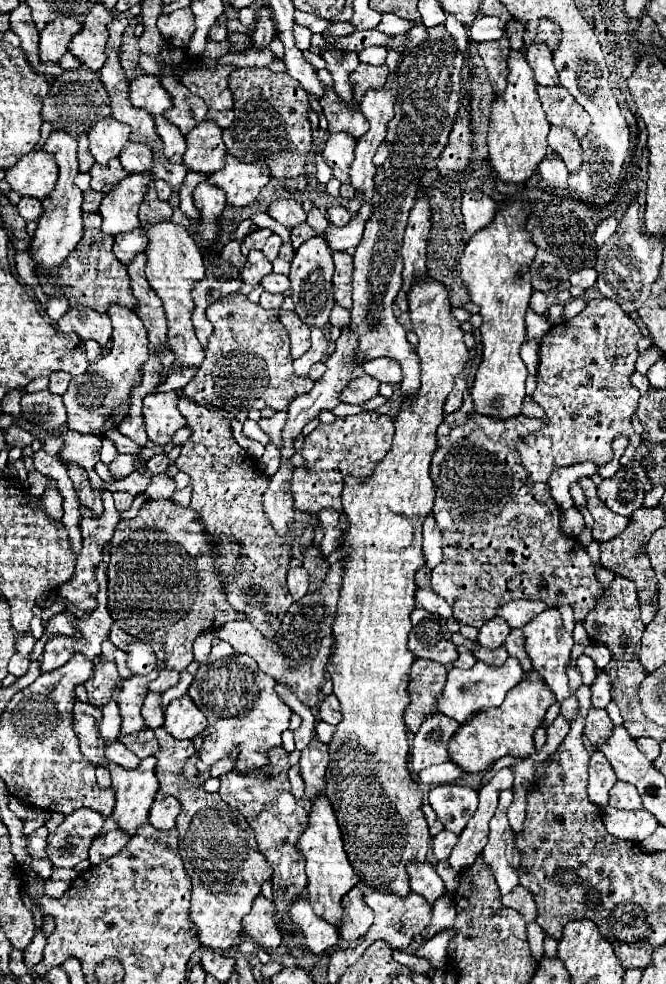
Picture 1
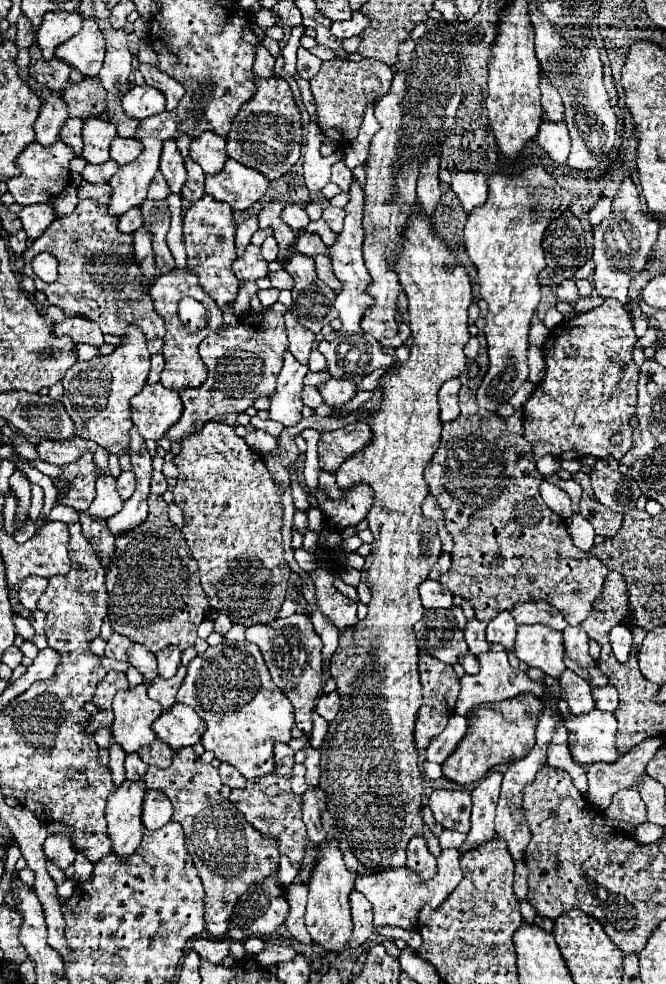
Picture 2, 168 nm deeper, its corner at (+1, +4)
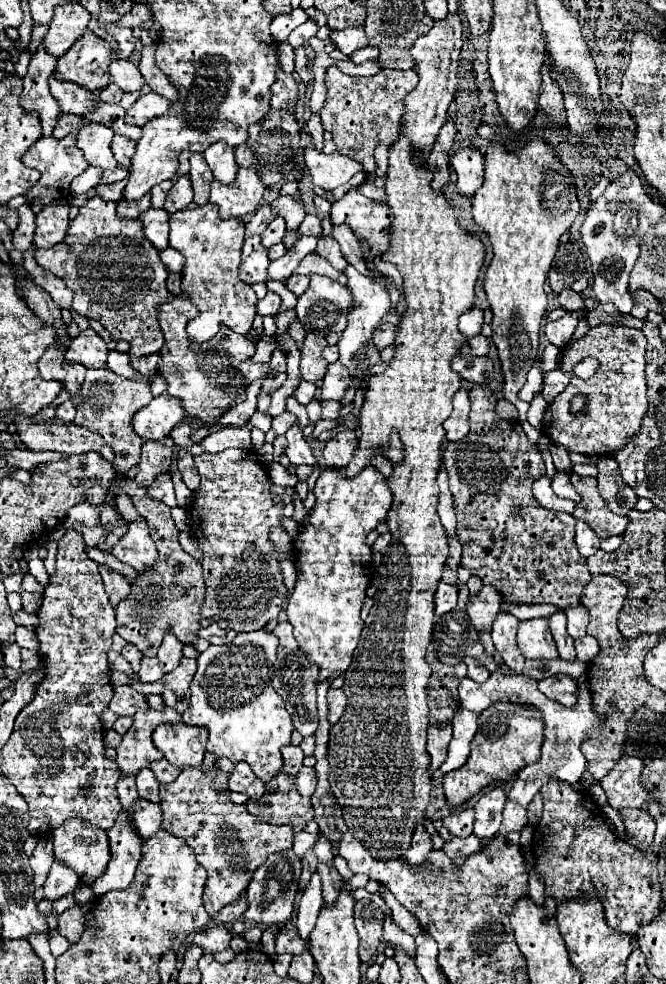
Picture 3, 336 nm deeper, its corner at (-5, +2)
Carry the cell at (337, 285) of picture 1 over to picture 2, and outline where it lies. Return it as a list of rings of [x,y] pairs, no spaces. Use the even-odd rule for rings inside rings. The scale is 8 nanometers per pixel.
[[[316,255],[314,261],[316,261],[318,277],[322,277],[324,283],[330,285],[336,293],[342,291],[342,281],[340,281],[340,279],[334,275],[334,271],[332,271],[332,259],[328,259],[328,255]]]

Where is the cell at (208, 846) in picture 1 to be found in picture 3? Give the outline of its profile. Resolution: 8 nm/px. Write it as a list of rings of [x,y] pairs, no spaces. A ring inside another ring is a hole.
[[[192,767],[192,769],[184,769],[178,777],[178,781],[174,781],[172,785],[162,785],[160,787],[160,807],[162,807],[162,829],[182,837],[194,851],[196,861],[206,869],[208,877],[206,877],[206,885],[204,885],[204,907],[210,913],[210,917],[214,917],[224,905],[236,901],[240,897],[240,893],[244,893],[244,889],[248,887],[248,881],[252,879],[252,873],[266,861],[268,853],[280,853],[284,849],[290,849],[294,843],[294,827],[292,825],[270,825],[264,823],[256,817],[252,817],[246,811],[246,805],[234,805],[230,801],[230,793],[228,791],[214,791],[212,789],[212,781],[218,775],[218,769],[210,769],[208,773],[204,773],[200,767]]]

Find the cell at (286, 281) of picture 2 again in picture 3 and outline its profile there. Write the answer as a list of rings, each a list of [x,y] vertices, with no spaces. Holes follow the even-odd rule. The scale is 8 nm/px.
[[[292,275],[292,277],[288,279],[288,289],[290,289],[296,297],[300,297],[300,295],[308,289],[308,285],[310,285],[310,277],[306,277],[306,275]]]

